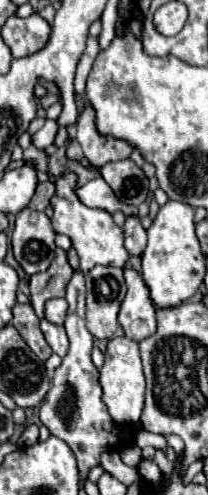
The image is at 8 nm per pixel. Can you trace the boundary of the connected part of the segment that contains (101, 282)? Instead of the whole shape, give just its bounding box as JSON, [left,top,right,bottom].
[86,266,126,338]

